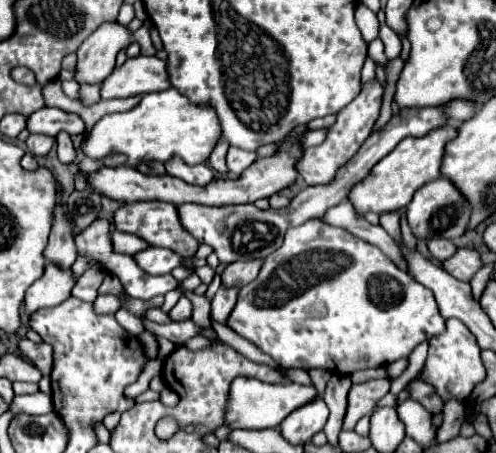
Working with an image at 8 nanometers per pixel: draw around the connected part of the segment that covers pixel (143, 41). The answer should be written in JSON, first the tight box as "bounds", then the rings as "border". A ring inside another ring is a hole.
{"bounds":[133,18,157,56],"border":[[[147,18],[147,20],[143,22],[143,26],[133,34],[133,36],[135,36],[135,42],[139,42],[139,44],[141,44],[143,54],[147,54],[147,56],[151,56],[151,54],[155,54],[155,52],[157,52],[157,50],[153,48],[153,42],[151,42],[149,28],[151,28],[151,20]]]}

